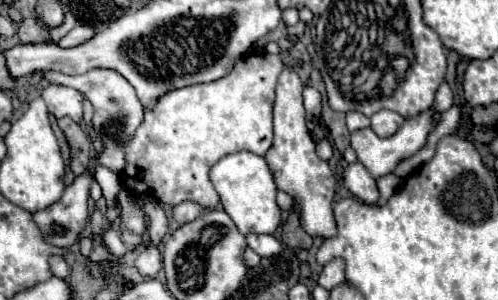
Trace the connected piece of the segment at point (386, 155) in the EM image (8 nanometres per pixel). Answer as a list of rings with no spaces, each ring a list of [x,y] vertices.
[[[434,110],[422,112],[422,114],[414,116],[414,118],[408,118],[408,120],[402,124],[402,128],[400,128],[394,136],[388,136],[388,138],[376,136],[376,134],[372,132],[372,128],[356,130],[356,132],[352,132],[352,136],[350,136],[350,146],[354,148],[358,160],[364,164],[364,168],[370,172],[370,176],[374,176],[374,178],[378,180],[380,176],[390,174],[390,172],[396,168],[396,164],[398,164],[400,160],[410,158],[412,154],[416,154],[416,152],[426,144],[426,136],[428,136],[428,132],[434,128],[432,114],[434,114]]]

